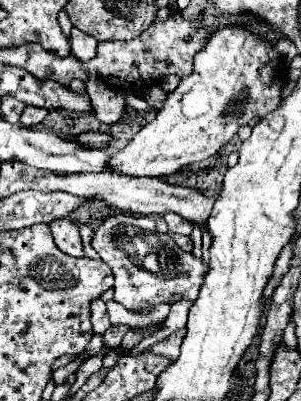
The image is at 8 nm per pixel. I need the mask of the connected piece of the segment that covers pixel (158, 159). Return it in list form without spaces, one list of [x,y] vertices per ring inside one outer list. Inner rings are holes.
[[[225,27],[221,31],[215,31],[205,43],[203,51],[195,55],[193,71],[181,77],[175,91],[167,93],[163,107],[157,111],[157,117],[151,123],[147,123],[125,149],[113,155],[109,159],[109,165],[121,175],[161,177],[175,173],[187,165],[199,163],[215,155],[223,145],[227,145],[231,137],[237,135],[237,129],[241,125],[247,125],[253,117],[265,117],[269,111],[277,109],[281,103],[283,81],[285,81],[285,63],[279,59],[277,67],[277,51],[269,43],[237,27]],[[237,71],[247,71],[247,81]]]

